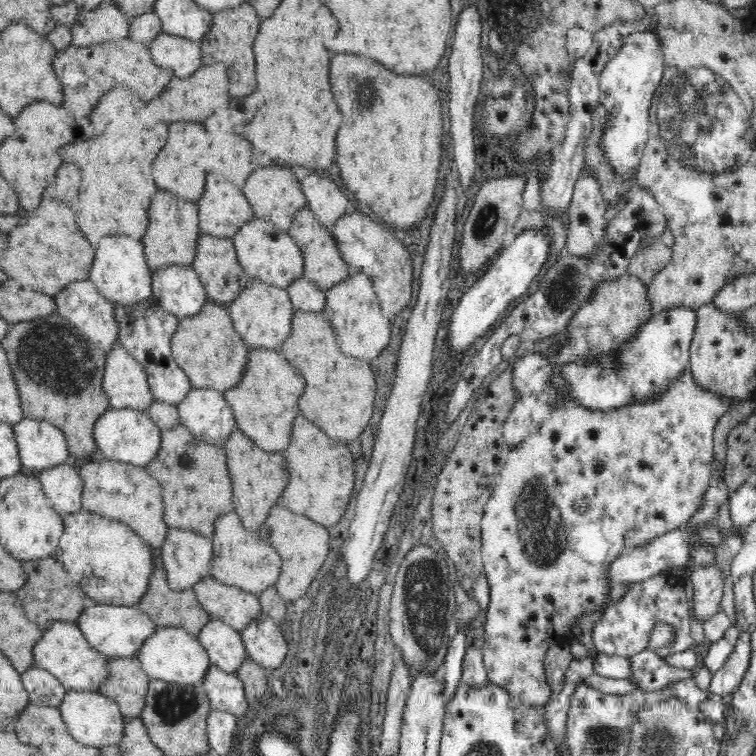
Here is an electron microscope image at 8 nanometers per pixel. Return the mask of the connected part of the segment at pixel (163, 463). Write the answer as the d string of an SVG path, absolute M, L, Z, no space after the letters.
M182 424L161 430L159 450L145 469L161 484L163 519L169 527L190 529L210 536L210 532L214 532L214 516L218 516L218 512L234 511L226 461L224 446L206 443Z

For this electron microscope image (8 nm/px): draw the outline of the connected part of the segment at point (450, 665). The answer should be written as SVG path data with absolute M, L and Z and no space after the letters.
M458 629L446 654L441 675L444 678L443 695L448 699L456 690L463 674L463 663L467 650L466 635Z

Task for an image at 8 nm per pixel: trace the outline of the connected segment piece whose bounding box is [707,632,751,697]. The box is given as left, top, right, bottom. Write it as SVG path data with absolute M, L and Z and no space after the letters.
M742 632L738 642L727 659L725 666L713 676L707 693L718 696L733 695L742 683L751 660L751 638L749 632Z

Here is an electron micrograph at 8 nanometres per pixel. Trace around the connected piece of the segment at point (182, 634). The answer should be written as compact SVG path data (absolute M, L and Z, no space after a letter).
M158 625L155 632L151 633L139 647L136 658L149 678L194 687L202 686L207 669L212 666L205 648L197 637L191 635L185 628L173 625Z

